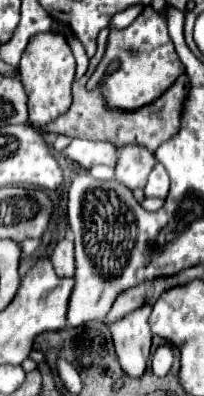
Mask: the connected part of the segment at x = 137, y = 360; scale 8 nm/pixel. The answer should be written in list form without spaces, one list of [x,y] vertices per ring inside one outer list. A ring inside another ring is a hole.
[[[142,305],[140,309],[134,309],[132,313],[108,325],[120,365],[130,377],[142,375],[150,357],[152,333],[148,317],[150,317],[150,305]]]

